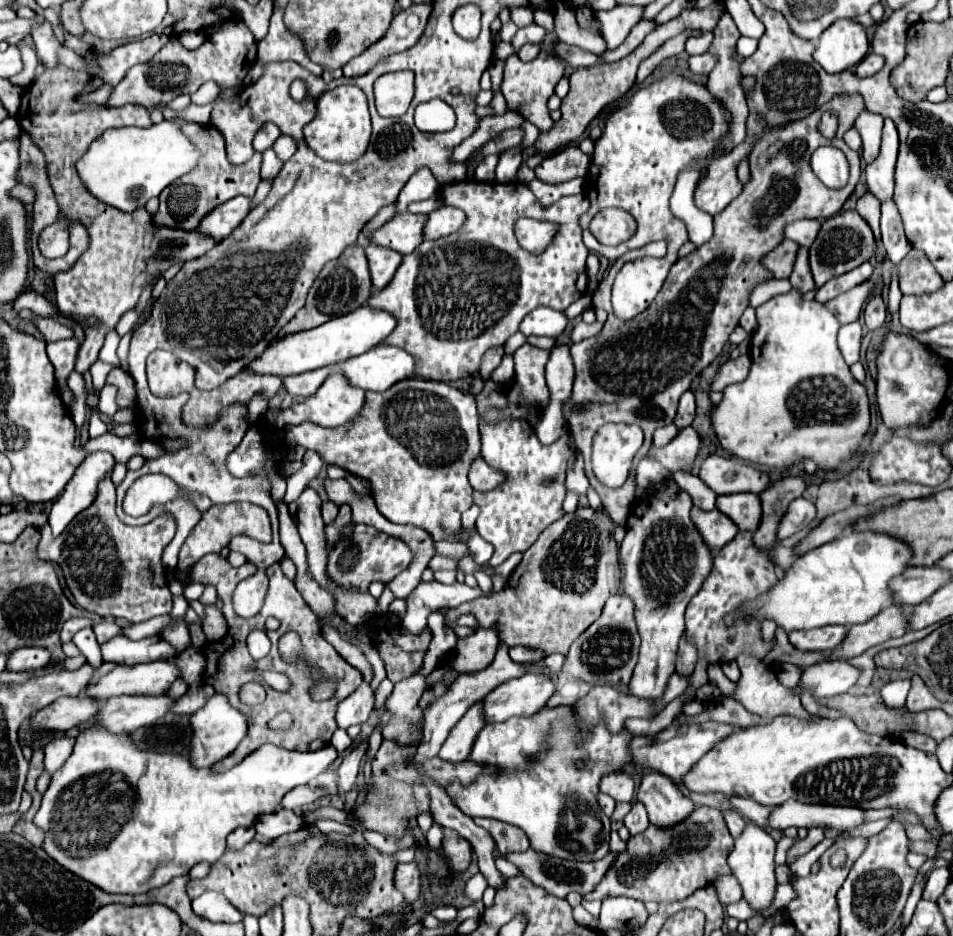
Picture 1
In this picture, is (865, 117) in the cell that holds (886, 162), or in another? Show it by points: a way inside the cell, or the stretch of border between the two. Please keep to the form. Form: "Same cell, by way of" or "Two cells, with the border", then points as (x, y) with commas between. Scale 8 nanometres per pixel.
Two cells, with the border (867, 165), (874, 162), (874, 160), (878, 157), (881, 146), (881, 137), (883, 134), (884, 118)

